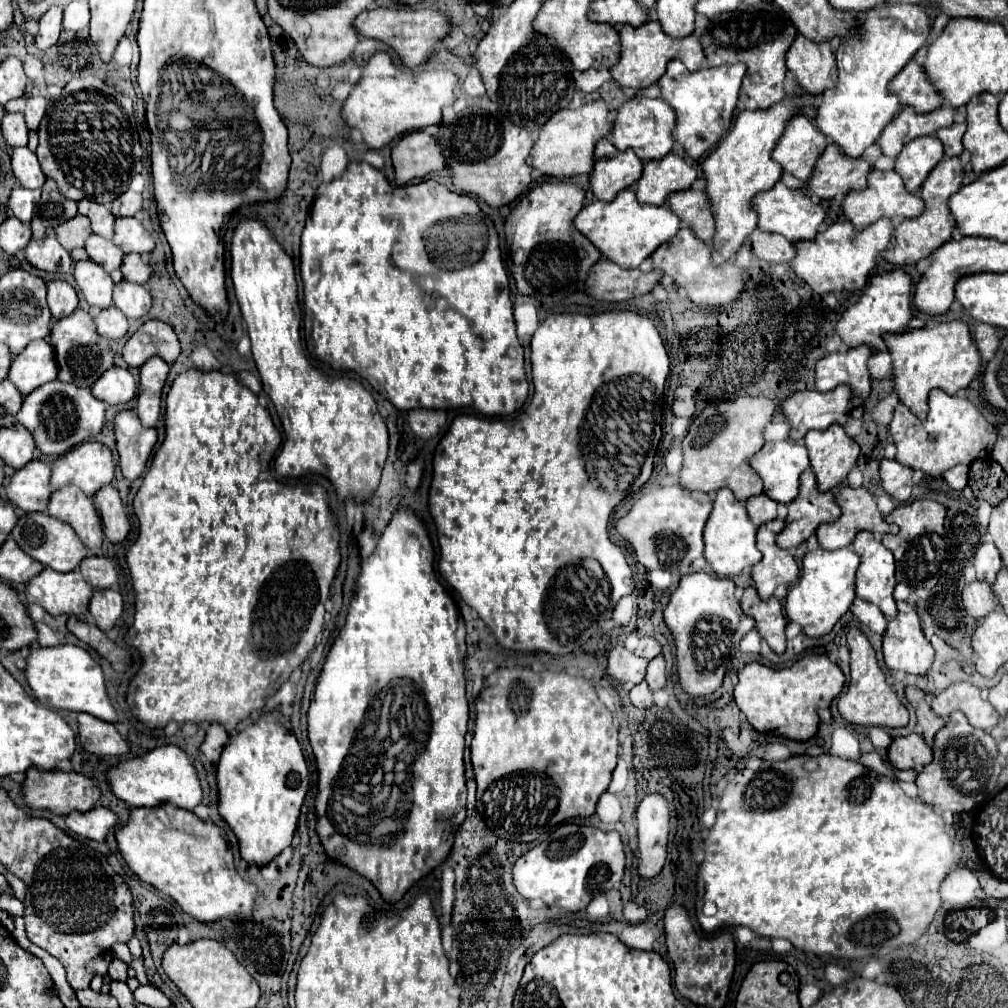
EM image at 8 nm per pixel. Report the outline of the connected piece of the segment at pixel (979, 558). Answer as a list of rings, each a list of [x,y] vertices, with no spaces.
[[[992,543],[980,545],[976,555],[974,555],[974,567],[976,567],[980,581],[992,583],[1000,571],[1000,567],[1002,567],[1002,559],[1000,559],[996,545],[992,545]]]

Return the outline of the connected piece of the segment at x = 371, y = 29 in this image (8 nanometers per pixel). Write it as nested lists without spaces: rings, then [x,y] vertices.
[[[376,7],[376,9],[362,11],[354,19],[352,25],[360,37],[370,37],[370,39],[382,41],[388,47],[392,47],[396,51],[396,55],[400,57],[400,61],[410,69],[418,69],[420,65],[424,65],[430,57],[432,47],[440,39],[444,39],[444,35],[450,29],[448,19],[444,15],[440,15],[438,11],[430,11],[430,9],[406,11],[406,9],[380,9],[380,7]]]

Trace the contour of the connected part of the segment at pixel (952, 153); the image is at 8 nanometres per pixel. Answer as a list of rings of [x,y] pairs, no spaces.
[[[954,123],[952,127],[940,129],[936,137],[944,143],[944,151],[948,157],[960,157],[964,147],[962,147],[962,135],[966,131],[966,123]]]

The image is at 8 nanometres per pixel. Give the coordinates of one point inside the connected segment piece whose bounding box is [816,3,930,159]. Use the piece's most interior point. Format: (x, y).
(852, 116)

